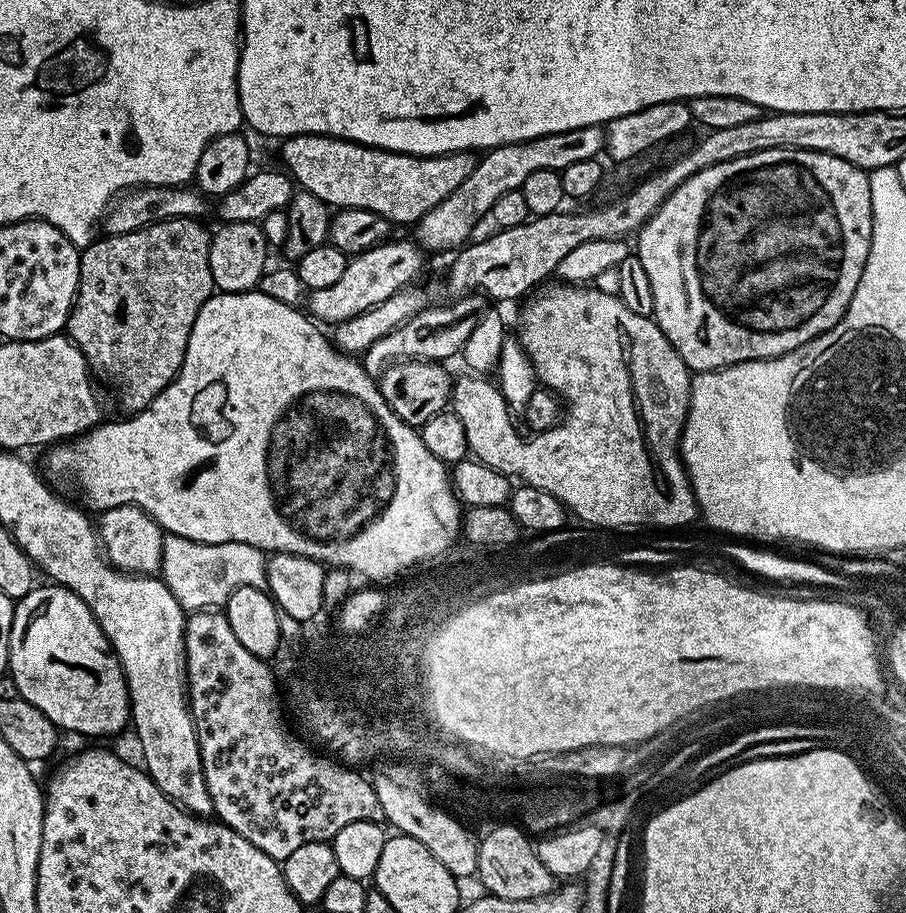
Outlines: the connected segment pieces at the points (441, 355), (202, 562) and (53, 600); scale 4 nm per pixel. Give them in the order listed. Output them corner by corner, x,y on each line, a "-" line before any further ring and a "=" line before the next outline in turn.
473,294
453,299
452,304
440,304
422,309
410,322
390,330
386,338
374,342
362,354
362,363
367,372
374,378
384,375
388,365
401,360
431,360
433,362
448,362
451,356
459,357
466,346
466,338
470,338
474,326
478,326
481,316
486,311
486,300
483,295
=
165,535
162,542
162,562
160,563
159,579
178,598
185,613
203,612
205,610
220,610
228,603
228,595
242,586
254,586
267,589
265,553
254,546
246,546
246,542
218,542
217,544
203,544
194,542
185,536
=
33,587
30,594
15,601
12,610
8,672
18,686
20,699
38,706
65,733
112,736
127,729
128,683
106,634
82,598
68,588
47,587

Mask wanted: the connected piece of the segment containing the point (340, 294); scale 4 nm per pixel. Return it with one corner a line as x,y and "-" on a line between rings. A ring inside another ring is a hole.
389,238
384,243
366,250
361,256
351,257
346,271
338,277
338,282
334,282
334,286
311,289
306,296
306,305
308,304
309,308
307,311
311,319
321,325
341,324
378,306
378,302
386,302
386,298
398,294
400,288
407,288
413,282
419,281
416,279
424,268
425,253
419,244
408,240

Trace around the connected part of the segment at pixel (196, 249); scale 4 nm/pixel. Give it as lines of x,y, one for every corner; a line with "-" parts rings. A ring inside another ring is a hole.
186,218
158,220
155,224
148,224
145,228
139,228
130,234
105,235
103,238
97,238
81,251
80,281
76,291
76,300
72,304
72,313
68,315
66,335
68,339
75,342
78,350
82,350
95,379
105,380
116,391
116,400
125,408
125,413
135,414
142,411
146,406
150,406
150,402
154,402
154,398
158,398
158,394
162,394
162,390
170,386
170,382
179,374
182,362
186,358
186,346
190,342
190,330
194,326
194,318
198,318
198,310
202,310
204,303
214,295
214,285
210,274
212,237
209,229
204,229
202,225
200,220

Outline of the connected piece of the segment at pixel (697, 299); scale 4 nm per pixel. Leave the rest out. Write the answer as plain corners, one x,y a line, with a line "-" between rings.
793,148
762,150
746,154
742,158
734,158
730,162
718,162
718,166
710,166
686,178
686,182
682,182
682,186
678,186
678,190
674,190
666,198
666,202
662,202
662,206
640,229
635,240
635,255
639,256
647,276
650,277
650,290
654,290
656,325
693,373
713,372
751,360
772,360
775,356
798,350
798,346
818,338
846,314
850,298
854,298
854,290
858,290
858,282
862,278
862,270
866,266
866,258
872,245
872,203
868,172
825,152

